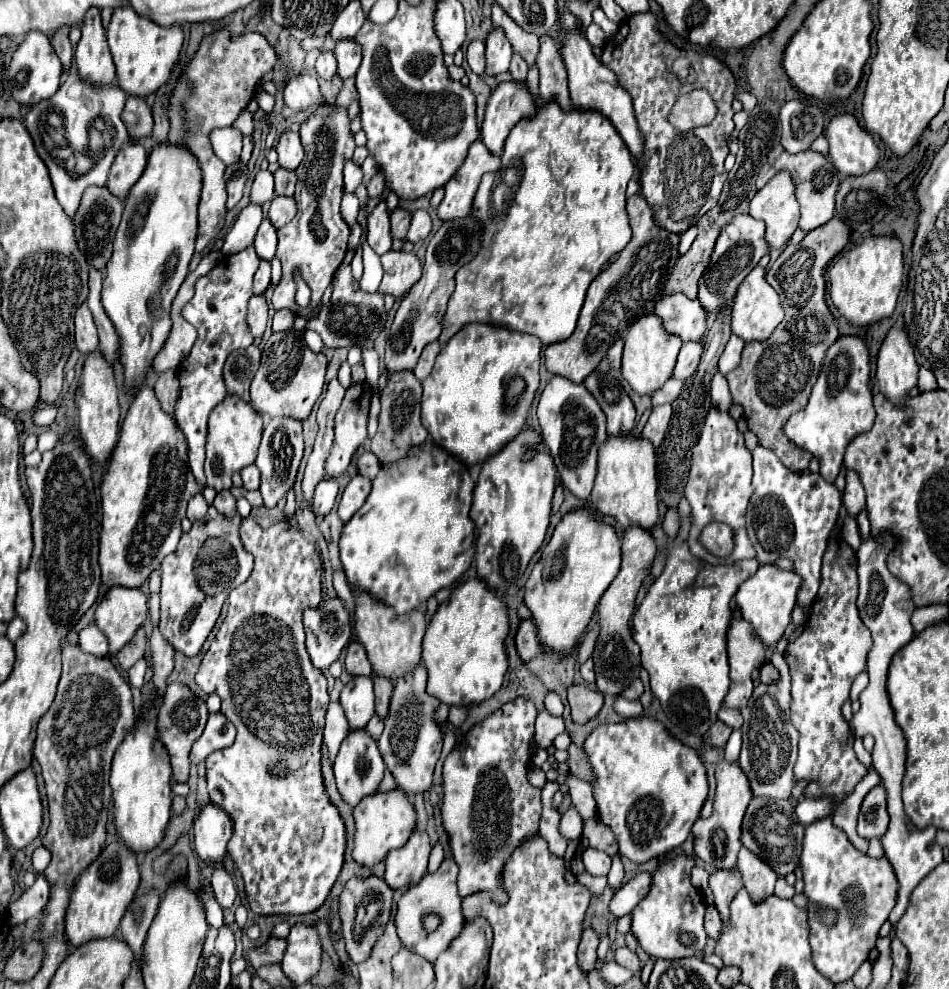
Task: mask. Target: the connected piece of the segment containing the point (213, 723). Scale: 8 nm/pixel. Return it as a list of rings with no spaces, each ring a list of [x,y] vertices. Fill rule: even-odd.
[[[218,711],[218,713],[210,713],[206,729],[202,733],[202,737],[194,743],[192,753],[190,753],[190,761],[192,763],[200,763],[206,759],[206,755],[210,755],[216,749],[224,749],[230,743],[234,743],[236,737],[236,729],[234,725]]]

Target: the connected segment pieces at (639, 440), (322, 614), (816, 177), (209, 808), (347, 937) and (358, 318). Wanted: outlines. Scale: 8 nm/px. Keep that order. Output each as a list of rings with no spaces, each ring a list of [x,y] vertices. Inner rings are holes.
[[[608,435],[606,443],[598,447],[598,475],[590,503],[606,515],[616,519],[616,527],[622,531],[630,525],[650,529],[658,521],[658,497],[656,497],[656,455],[652,443],[644,437]]]
[[[340,597],[324,599],[316,609],[304,611],[304,631],[312,665],[324,671],[338,659],[352,637],[350,611]]]
[[[782,145],[774,147],[768,155],[768,161],[761,167],[756,180],[758,190],[762,189],[766,183],[780,170],[788,169],[794,183],[796,183],[796,199],[800,203],[800,229],[802,231],[812,231],[824,223],[828,223],[834,217],[834,195],[840,185],[840,175],[832,161],[826,155],[814,153],[814,151],[802,151],[796,155],[790,155],[784,151]]]
[[[214,803],[200,807],[192,831],[194,831],[194,847],[202,861],[214,863],[224,861],[228,857],[226,843],[232,837],[232,821],[222,807]]]
[[[370,875],[366,879],[352,877],[344,891],[340,893],[340,921],[342,921],[342,937],[346,941],[346,951],[354,963],[362,963],[370,957],[372,947],[382,937],[386,923],[390,921],[390,907],[392,907],[392,887],[384,883],[384,879]]]
[[[350,267],[340,271],[334,279],[334,291],[330,297],[330,305],[320,311],[318,319],[312,319],[306,323],[306,329],[312,329],[320,333],[324,347],[328,349],[338,349],[338,347],[354,347],[362,345],[368,339],[376,339],[380,331],[386,325],[386,309],[384,309],[384,295],[380,291],[376,293],[366,293],[360,289],[358,281],[350,275]]]

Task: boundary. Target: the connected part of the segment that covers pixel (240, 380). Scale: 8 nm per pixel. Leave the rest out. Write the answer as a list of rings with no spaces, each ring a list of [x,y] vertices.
[[[256,345],[232,351],[232,355],[226,359],[224,365],[224,383],[230,395],[238,395],[244,401],[250,399],[248,387],[258,371],[258,363],[260,363],[260,349]]]

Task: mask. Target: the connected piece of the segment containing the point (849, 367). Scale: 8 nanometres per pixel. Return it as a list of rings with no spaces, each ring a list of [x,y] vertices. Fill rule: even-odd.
[[[854,335],[838,337],[826,351],[820,375],[812,387],[808,405],[804,411],[790,415],[784,425],[784,433],[798,447],[810,451],[820,459],[822,479],[834,483],[840,473],[844,449],[850,439],[862,431],[868,431],[874,423],[874,405],[870,391],[870,353],[864,339]]]

